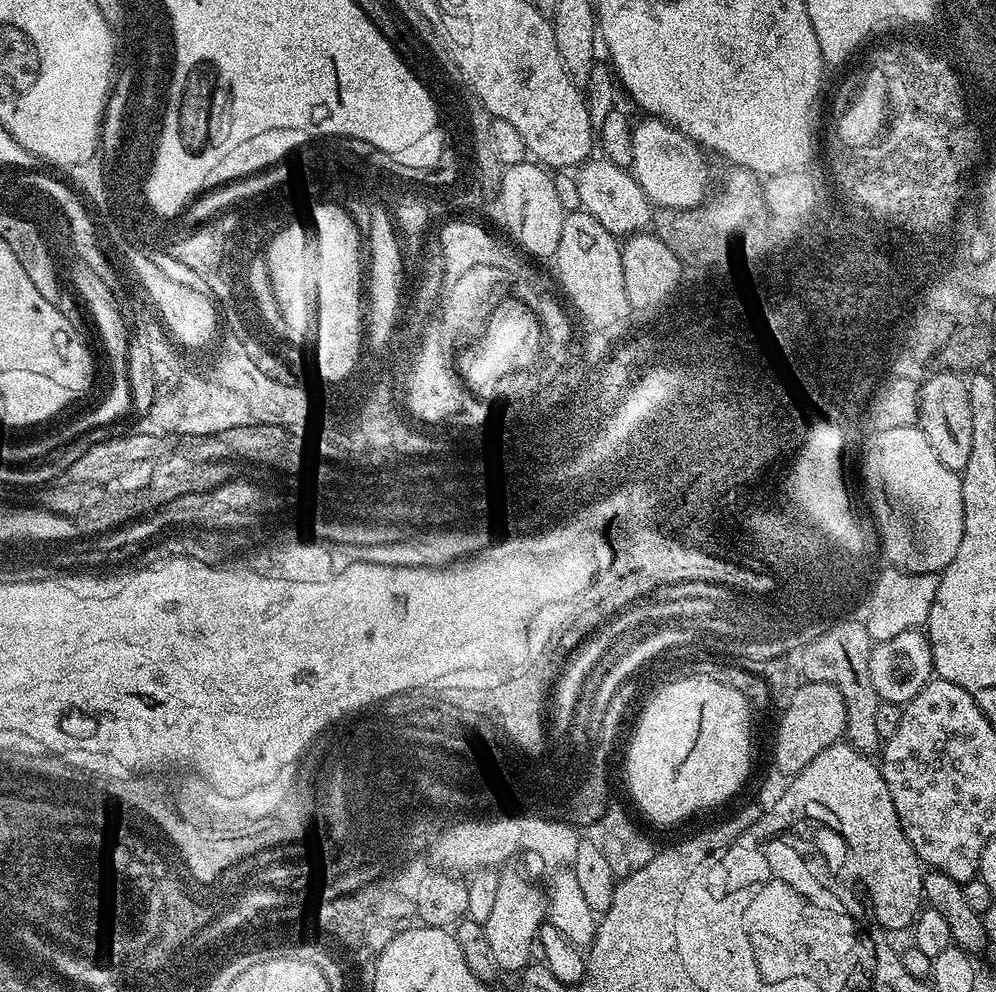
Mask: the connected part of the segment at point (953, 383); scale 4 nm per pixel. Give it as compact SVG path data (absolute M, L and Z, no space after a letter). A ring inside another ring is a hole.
M955 371L933 372L924 380L920 390L920 418L918 427L926 434L934 454L954 473L963 473L973 450L974 421L970 415L968 381Z

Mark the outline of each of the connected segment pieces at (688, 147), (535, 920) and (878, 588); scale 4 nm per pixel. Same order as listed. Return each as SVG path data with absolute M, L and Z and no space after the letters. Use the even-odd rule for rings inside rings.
M659 118L636 120L634 162L631 171L653 205L668 209L691 209L708 200L708 160L705 149L687 134Z
M520 870L499 873L498 894L495 895L494 910L483 924L488 955L495 967L504 972L520 972L532 960L533 950L537 947L537 936L541 924L545 923L544 896L537 886Z
M895 566L884 568L875 575L865 622L866 633L876 642L890 639L900 632L923 627L929 618L940 580L939 575L933 572L906 572Z

